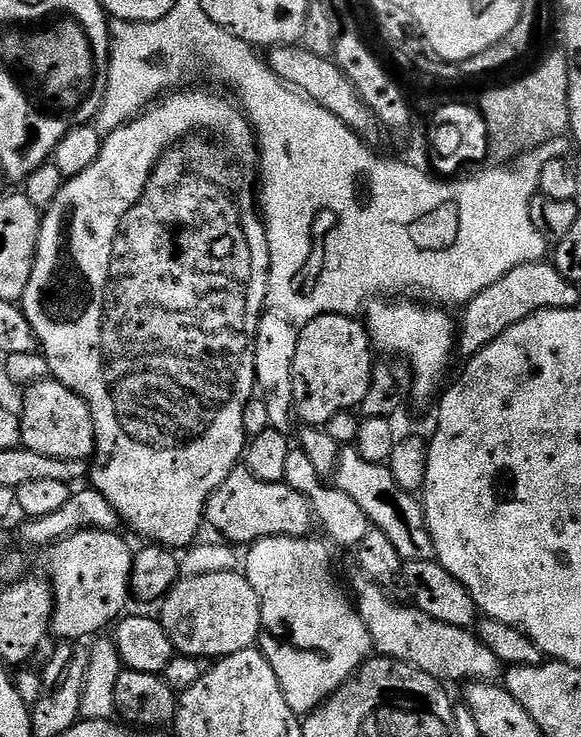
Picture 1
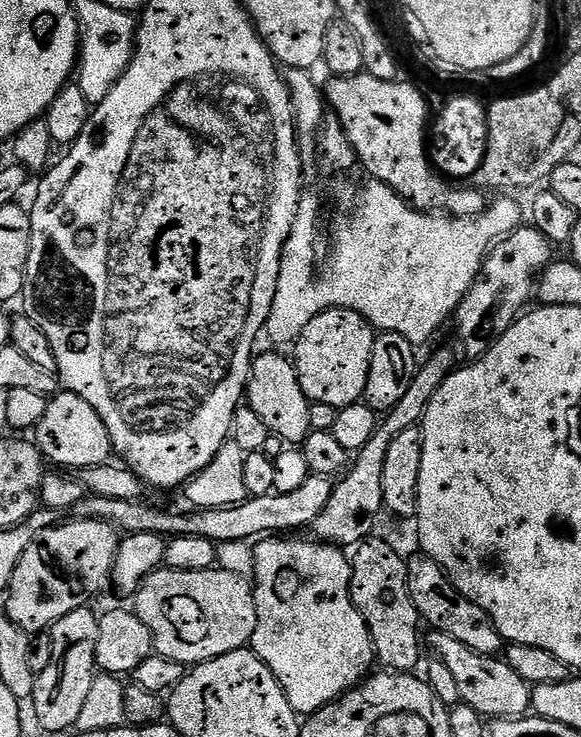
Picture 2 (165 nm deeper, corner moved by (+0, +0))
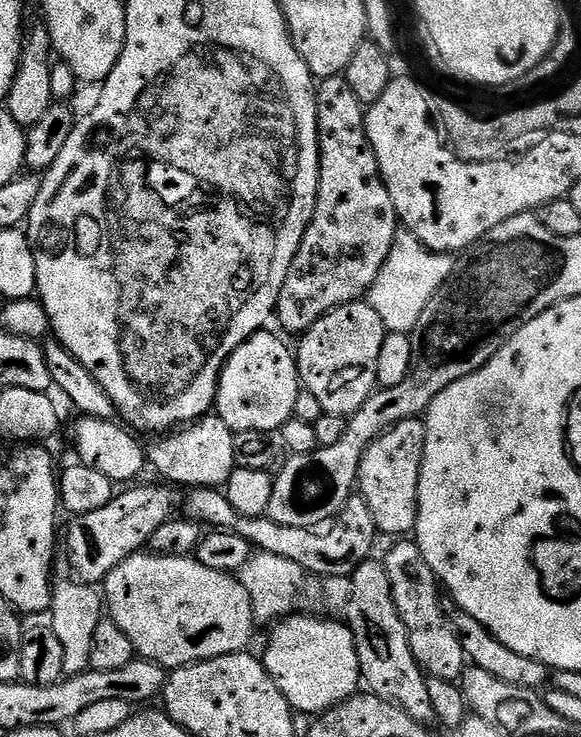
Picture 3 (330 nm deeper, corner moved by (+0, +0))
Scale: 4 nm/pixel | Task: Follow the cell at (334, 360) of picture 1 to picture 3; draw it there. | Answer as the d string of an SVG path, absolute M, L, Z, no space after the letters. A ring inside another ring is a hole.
M366 302L347 304L318 318L318 322L314 322L314 326L310 326L299 337L300 349L297 347L294 352L303 391L314 394L324 412L345 418L352 416L377 391L378 354L382 351L385 335L386 329L382 318L378 318L378 310L374 310Z

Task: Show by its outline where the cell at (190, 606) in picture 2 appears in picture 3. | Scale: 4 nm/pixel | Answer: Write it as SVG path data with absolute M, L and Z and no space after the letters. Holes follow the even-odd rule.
M141 550L136 555L123 560L104 579L102 582L102 599L106 605L107 615L116 623L118 630L122 630L122 634L126 634L126 638L130 638L136 656L145 660L153 660L154 663L161 664L165 670L184 668L188 664L199 664L202 660L213 660L219 656L229 656L235 652L245 651L249 647L247 644L252 640L252 631L258 627L258 621L250 606L250 594L246 594L246 586L242 586L233 573L210 570L210 566L202 566L202 562L198 562L192 556L158 556L151 551Z

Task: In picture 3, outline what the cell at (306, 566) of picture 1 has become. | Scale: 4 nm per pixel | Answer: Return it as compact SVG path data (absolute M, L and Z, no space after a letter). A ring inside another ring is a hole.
M289 614L275 627L262 663L293 710L323 714L357 695L362 684L360 663L356 639L347 623L339 624L336 618L321 618L316 614Z

